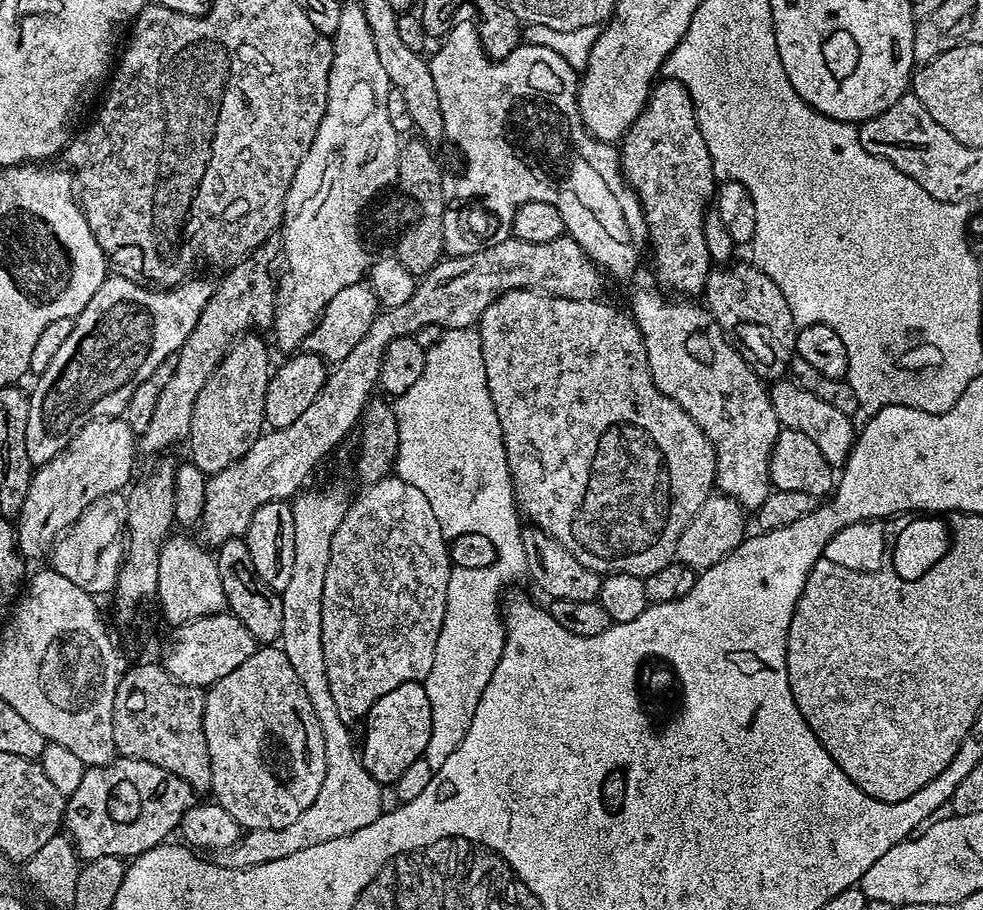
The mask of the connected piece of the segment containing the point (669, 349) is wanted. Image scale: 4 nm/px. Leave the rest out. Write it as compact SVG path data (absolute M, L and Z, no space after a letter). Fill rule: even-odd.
M655 291L638 293L632 300L632 308L630 307L631 315L639 326L640 333L644 335L646 358L654 386L658 386L666 398L678 402L678 406L682 406L682 410L686 410L686 414L698 422L706 438L710 438L716 451L715 487L723 495L737 500L745 510L760 508L762 502L766 502L766 498L774 491L770 478L770 454L782 427L778 422L778 414L774 414L769 389L765 381L744 361L728 335L718 326L716 317L703 303L692 298L667 300L663 291Z

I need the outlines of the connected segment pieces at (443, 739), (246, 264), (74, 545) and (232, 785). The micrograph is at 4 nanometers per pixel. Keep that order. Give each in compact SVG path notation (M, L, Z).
M497 562L478 570L453 567L450 574L442 634L438 634L438 646L434 646L434 666L422 682L426 698L430 698L430 742L426 742L422 758L433 770L462 746L462 738L474 722L482 690L486 690L486 682L490 682L494 666L502 658L505 632L500 591L511 582L512 567L511 563Z
M275 243L263 244L258 250L254 250L242 262L238 262L234 267L227 269L220 280L212 289L210 302L202 310L198 322L194 325L194 330L190 330L190 338L176 353L176 369L170 377L170 382L162 389L162 395L158 398L157 405L154 406L154 415L150 418L150 426L146 426L144 433L138 437L138 448L141 453L156 452L152 454L164 454L169 451L171 444L176 444L185 439L190 430L190 422L194 418L194 402L198 402L198 394L202 394L202 386L206 386L206 378L214 374L214 370L222 362L222 358L228 353L228 349L249 331L251 324L257 324L264 328L273 323L276 318L276 290L278 287L277 277L272 277L272 263L277 263L278 248Z
M123 491L111 492L102 498L95 500L92 505L78 517L75 524L63 533L53 543L50 553L51 567L56 569L58 574L62 574L64 578L70 578L70 582L74 582L74 586L81 587L93 596L93 598L101 598L113 591L116 586L116 579L120 573L120 565L124 563L124 554L126 551L126 533L128 530L128 498Z
M279 646L257 647L256 652L250 654L250 658L246 658L246 662L242 662L242 666L238 666L238 670L230 670L230 674L226 674L226 678L210 685L204 697L204 733L206 734L206 746L210 750L211 795L214 797L215 803L220 804L222 810L226 810L226 814L230 814L230 818L234 818L240 823L241 829L282 830L282 826L290 826L290 822L294 822L294 818L298 818L298 814L302 814L302 810L306 810L306 806L310 806L310 802L314 802L314 798L318 798L318 790L322 790L322 778L326 778L326 742L322 742L322 726L318 726L318 718L314 715L314 706L310 706L310 698L306 694L306 690L302 690L302 682L298 682L298 674L294 674L294 666L290 666L290 658L286 658L283 648Z

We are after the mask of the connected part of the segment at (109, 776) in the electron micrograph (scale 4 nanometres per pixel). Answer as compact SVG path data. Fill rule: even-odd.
M129 756L113 758L108 764L94 764L85 767L78 790L67 797L64 805L63 831L76 847L81 861L87 862L103 856L135 858L154 846L165 843L171 832L180 827L180 820L198 802L198 794L178 774L162 770L150 762L135 760Z

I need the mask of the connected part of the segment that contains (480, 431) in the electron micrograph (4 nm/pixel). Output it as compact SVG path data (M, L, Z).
M475 327L470 328L449 328L439 333L440 337L433 342L424 354L424 365L422 374L406 394L395 397L394 407L396 409L396 421L398 422L398 450L396 451L396 462L394 465L395 475L401 476L410 486L418 486L422 494L426 494L426 499L430 501L430 506L434 510L434 518L438 518L438 526L442 526L442 534L446 538L461 536L462 534L483 534L494 542L497 557L505 561L512 562L524 555L524 543L520 537L522 527L522 516L516 507L516 498L512 495L512 475L506 462L506 450L504 449L504 439L502 430L498 422L498 414L494 410L494 402L490 398L490 390L486 382L486 362L482 358L482 338Z

